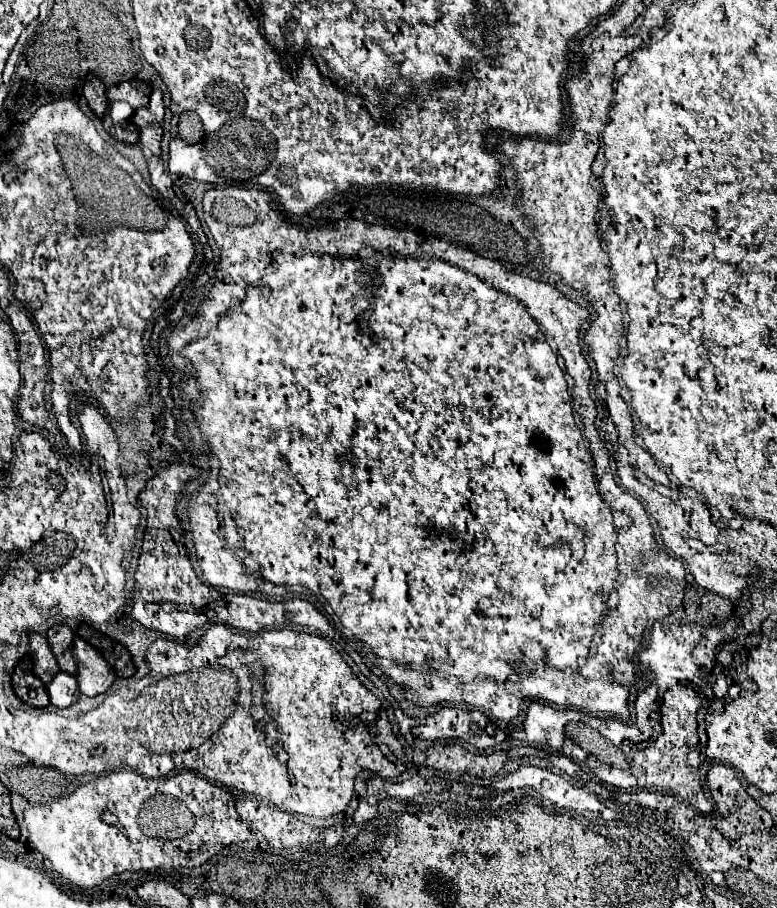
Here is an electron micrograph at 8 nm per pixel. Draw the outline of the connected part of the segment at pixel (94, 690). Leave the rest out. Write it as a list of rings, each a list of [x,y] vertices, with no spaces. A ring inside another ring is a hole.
[[[74,637],[74,655],[78,663],[78,675],[80,691],[88,697],[104,693],[116,679],[114,671],[106,663],[106,659],[82,637]]]

